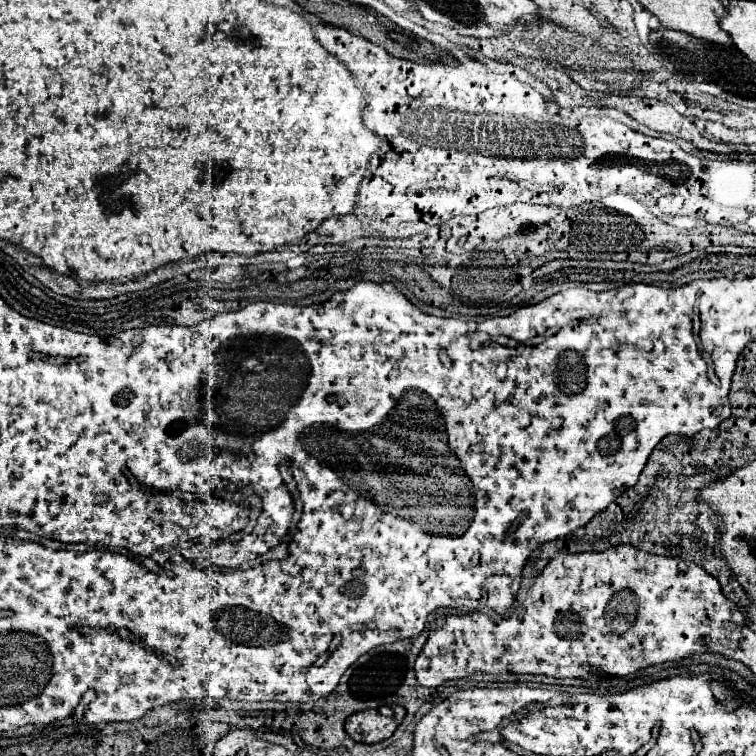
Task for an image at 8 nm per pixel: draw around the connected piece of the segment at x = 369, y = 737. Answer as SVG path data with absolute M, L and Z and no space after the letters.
M394 705L392 711L394 711L392 717L380 715L374 709L366 709L366 711L354 713L354 715L350 715L346 719L346 727L344 729L358 743L384 741L396 731L396 727L402 723L402 719L406 715L406 709L400 707L400 705Z

